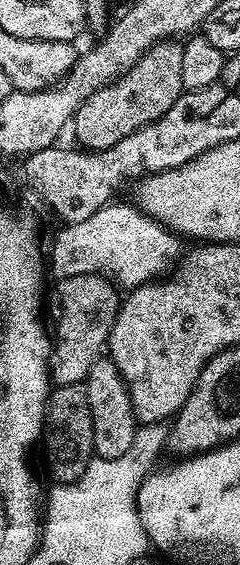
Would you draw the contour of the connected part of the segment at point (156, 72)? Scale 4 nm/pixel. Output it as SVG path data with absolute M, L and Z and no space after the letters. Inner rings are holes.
M178 40L157 42L151 50L144 52L132 68L124 71L117 80L102 86L75 112L72 130L78 137L77 145L87 151L107 150L112 148L124 136L142 130L149 122L155 122L184 93L180 80L183 43Z

